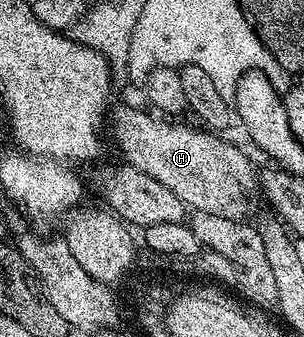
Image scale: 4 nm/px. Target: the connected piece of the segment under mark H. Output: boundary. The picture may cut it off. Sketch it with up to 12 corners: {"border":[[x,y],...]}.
{"border":[[116,103],[122,163],[188,209],[243,220],[257,168],[202,127]]}

